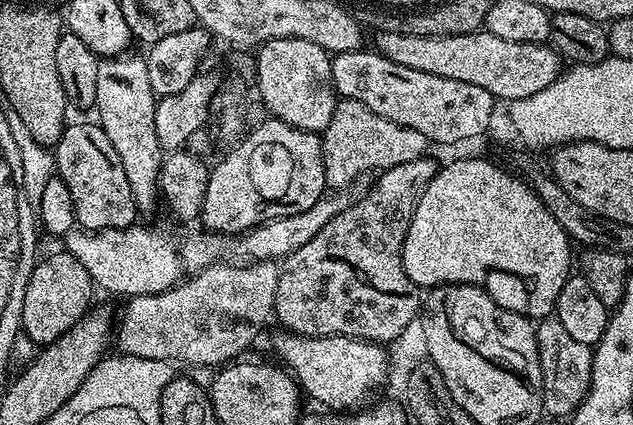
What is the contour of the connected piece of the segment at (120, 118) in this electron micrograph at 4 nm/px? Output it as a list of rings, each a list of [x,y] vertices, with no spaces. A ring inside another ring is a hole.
[[[143,55],[132,56],[110,56],[101,59],[98,66],[98,94],[96,95],[95,115],[98,114],[98,123],[106,138],[114,146],[114,151],[118,153],[118,159],[122,162],[122,167],[126,169],[126,178],[130,181],[130,194],[134,194],[136,199],[137,213],[152,212],[158,208],[160,200],[160,167],[165,158],[165,152],[160,148],[158,136],[154,134],[154,110],[158,97],[150,86],[150,70],[148,61]]]

